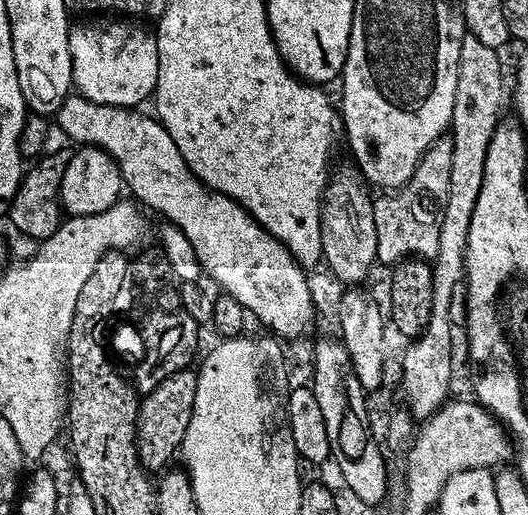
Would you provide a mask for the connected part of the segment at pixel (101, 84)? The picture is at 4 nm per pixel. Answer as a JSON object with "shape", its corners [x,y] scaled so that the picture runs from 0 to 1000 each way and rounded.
{"shape":[[[235,43],[242,47],[152,47],[134,56],[129,64],[133,74],[133,113],[136,115],[136,159],[142,177],[159,186],[170,198],[205,202],[208,208],[256,212],[265,206],[273,192],[286,188],[295,175],[299,159],[299,97],[295,95],[295,72],[286,60],[271,62],[265,54],[256,54],[256,45]]]}

